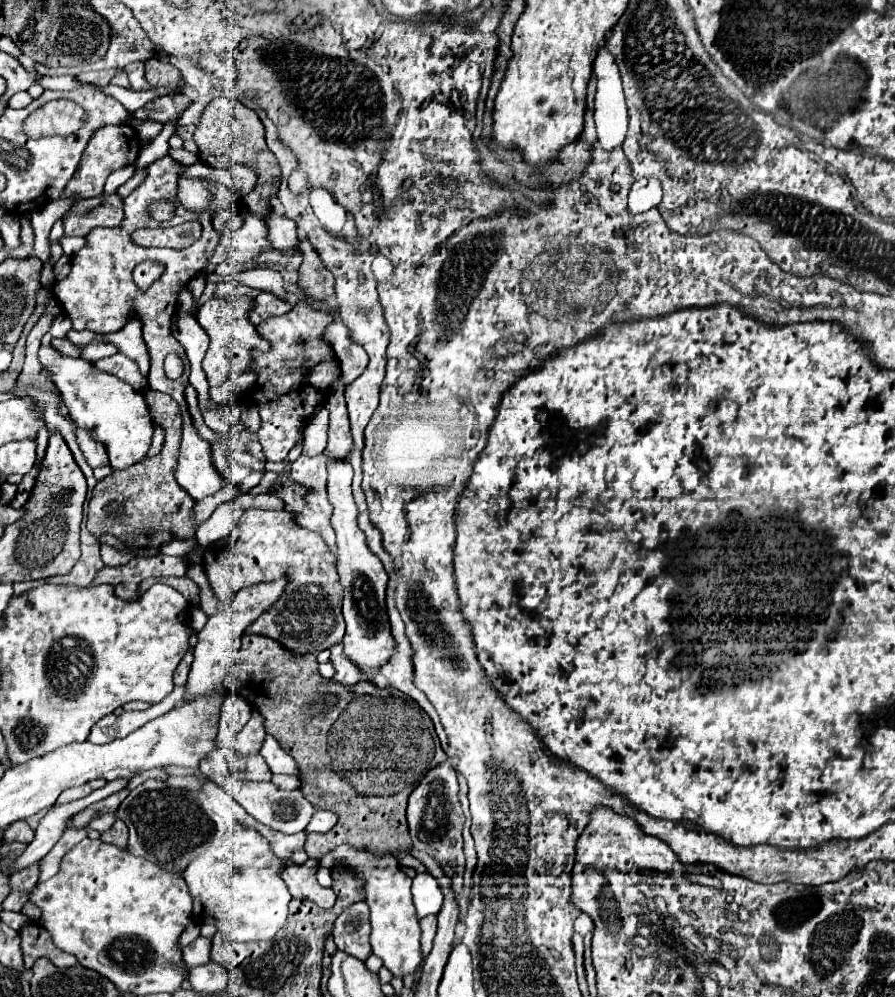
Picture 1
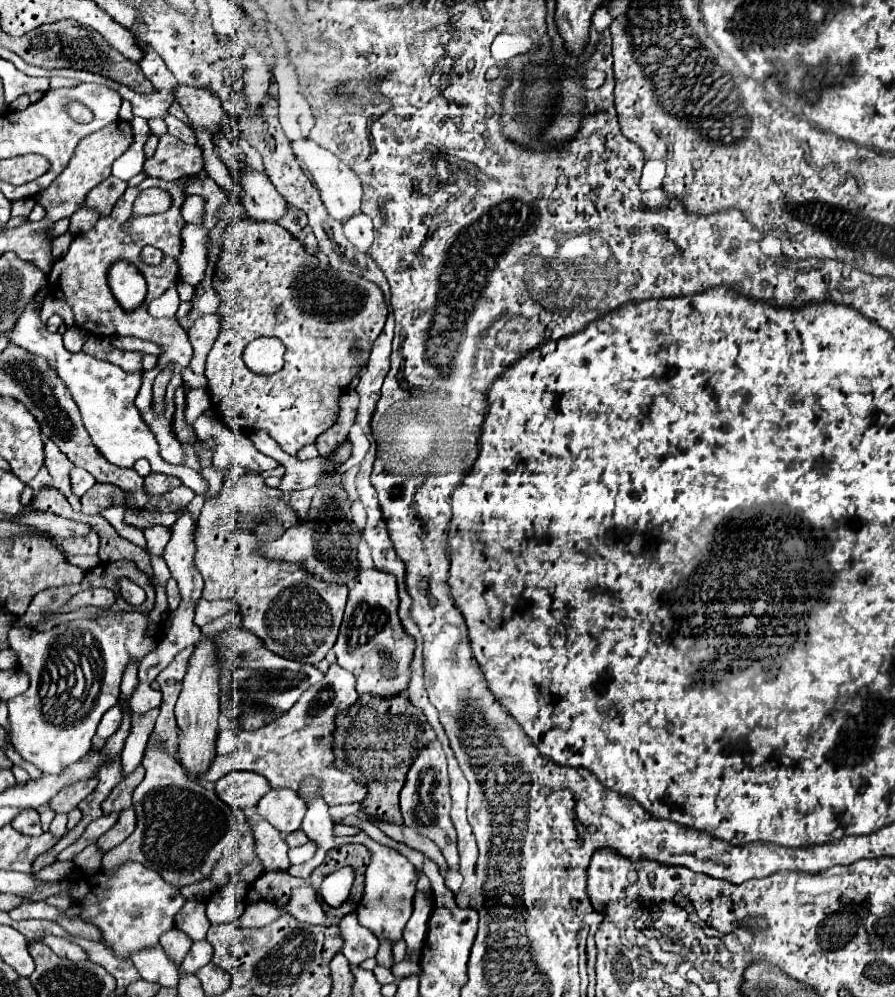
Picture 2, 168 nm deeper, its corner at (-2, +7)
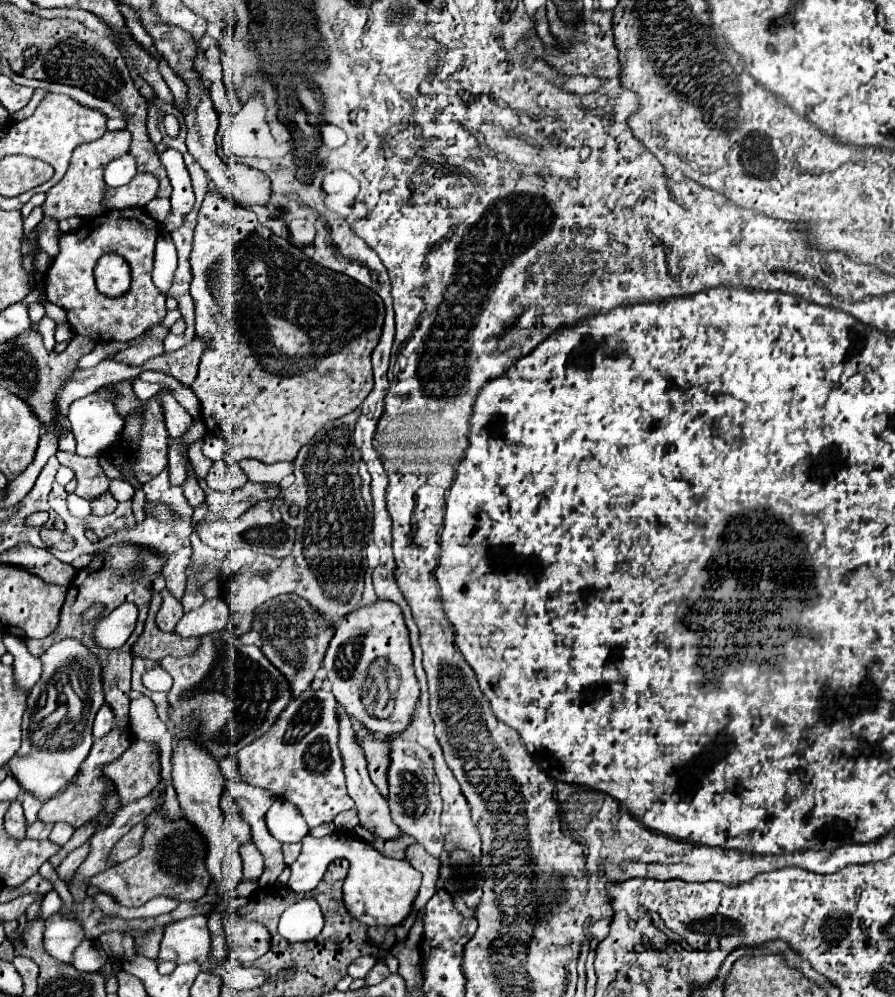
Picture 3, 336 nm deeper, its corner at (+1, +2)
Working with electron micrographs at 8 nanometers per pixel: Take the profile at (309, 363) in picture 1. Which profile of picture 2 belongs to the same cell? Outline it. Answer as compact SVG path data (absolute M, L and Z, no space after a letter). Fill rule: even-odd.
M236 217L236 219L230 219L228 225L224 227L222 231L222 253L220 253L220 259L216 263L216 269L214 269L214 277L212 277L212 287L214 291L220 295L222 303L218 307L218 315L222 317L220 321L220 335L214 343L214 347L210 349L208 353L208 361L206 361L206 371L204 371L204 377L208 381L208 393L210 393L210 399L212 399L212 409L222 417L222 421L236 431L246 431L250 433L252 431L260 431L264 429L280 447L282 451L286 451L288 455L296 455L298 449L302 449L304 445L308 443L316 443L318 435L324 433L328 427L332 427L332 423L336 423L338 419L338 411L340 411L340 395L348 389L350 381L354 377L360 377L364 371L366 371L366 365L368 365L368 357L370 357L370 349L374 345L374 341L378 339L384 323L386 323L386 315L388 315L388 309L386 309L386 303L384 303L384 297L382 297L382 291L368 279L364 277L358 277L358 275L352 275L352 273L346 273L346 271L338 271L338 269L332 269L332 267L322 267L318 263L318 259L314 255L310 255L304 245L294 237L290 235L284 227L280 227L278 223L272 223L272 221L254 221L250 217ZM258 337L276 337L282 341L282 345L286 347L286 353L284 353L284 367L282 371L274 373L274 375L256 375L252 373L244 361L242 361L242 353L244 353L244 347L252 341L252 339L258 339Z

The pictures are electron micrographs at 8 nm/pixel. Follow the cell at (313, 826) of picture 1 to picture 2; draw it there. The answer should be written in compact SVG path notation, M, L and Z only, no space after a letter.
M354 803L354 805L336 805L330 809L330 815L332 819L342 819L346 815L356 815L356 811L360 811L360 805Z

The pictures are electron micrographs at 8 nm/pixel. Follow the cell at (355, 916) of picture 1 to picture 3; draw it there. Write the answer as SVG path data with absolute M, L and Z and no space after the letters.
M369 954L359 956L349 964L349 976L351 978L365 978L367 972L373 968L373 964L375 964L373 956L369 956Z

